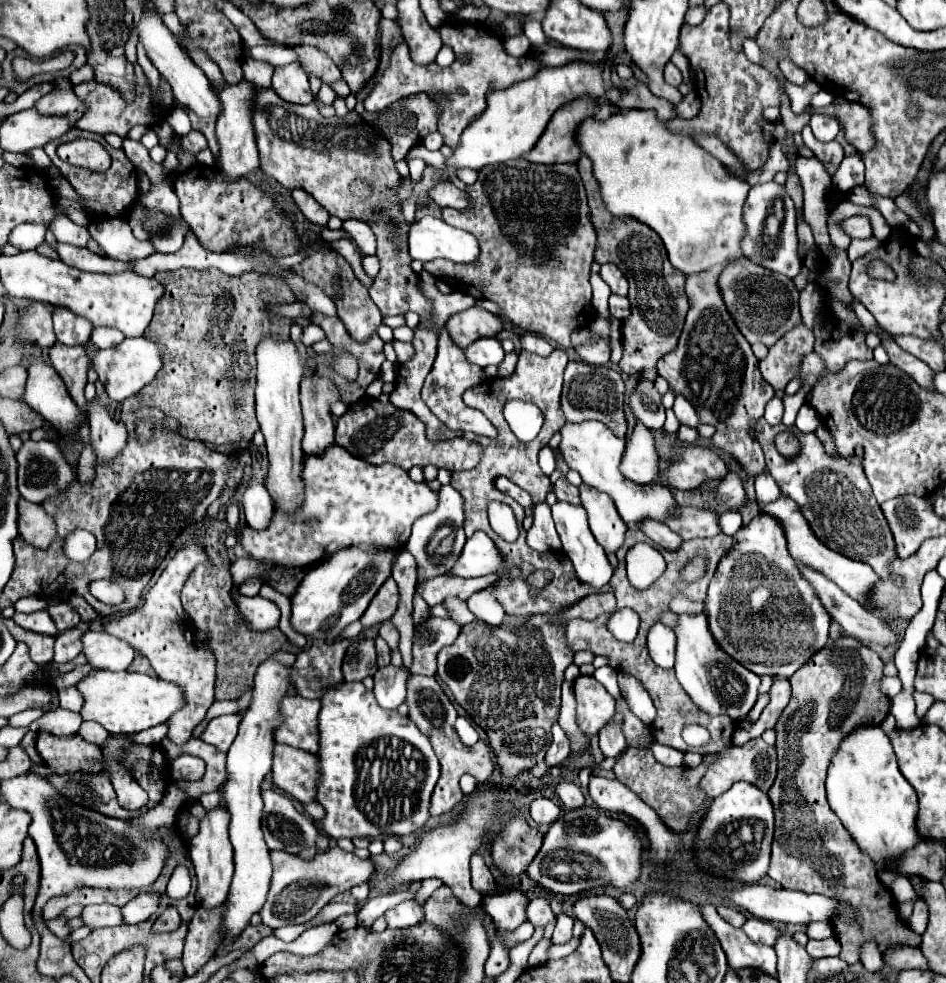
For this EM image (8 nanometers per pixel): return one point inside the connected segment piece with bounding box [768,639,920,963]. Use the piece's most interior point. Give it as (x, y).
(812, 851)

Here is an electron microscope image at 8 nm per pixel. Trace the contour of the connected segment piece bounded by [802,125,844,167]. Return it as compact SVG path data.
M808 125L802 129L802 137L804 137L804 145L812 149L814 157L816 157L824 167L826 167L828 163L832 163L834 167L838 167L840 161L844 159L844 151L842 151L842 145L840 145L838 141L828 141L828 143L816 141Z

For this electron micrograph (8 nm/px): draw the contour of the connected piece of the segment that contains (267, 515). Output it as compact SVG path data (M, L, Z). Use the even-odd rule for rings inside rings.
M254 479L244 487L242 507L244 507L244 515L246 515L248 527L252 527L256 531L266 529L268 523L272 521L274 503L272 503L266 487L256 483Z

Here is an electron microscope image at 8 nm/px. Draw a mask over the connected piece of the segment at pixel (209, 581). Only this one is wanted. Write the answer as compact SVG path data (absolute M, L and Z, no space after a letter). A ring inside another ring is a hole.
M198 565L182 589L182 605L188 611L196 627L210 633L210 647L216 653L216 699L238 699L250 687L256 667L280 651L288 639L280 629L270 629L266 633L256 633L240 617L238 607L232 599L232 577L230 571L218 565Z

